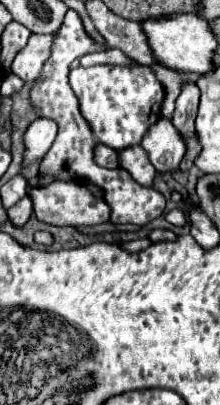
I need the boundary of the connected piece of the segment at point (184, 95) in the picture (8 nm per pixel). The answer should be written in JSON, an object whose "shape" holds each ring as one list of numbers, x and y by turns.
{"shape":[[189,83,189,85,183,87,181,95,177,97,175,113,173,113,173,119,171,119,171,123,181,131,181,135,187,141,185,159,191,159,191,161,199,153,199,143,193,135,193,121,195,121,195,115,197,115,197,105,199,105,199,89,197,89,197,85]]}

